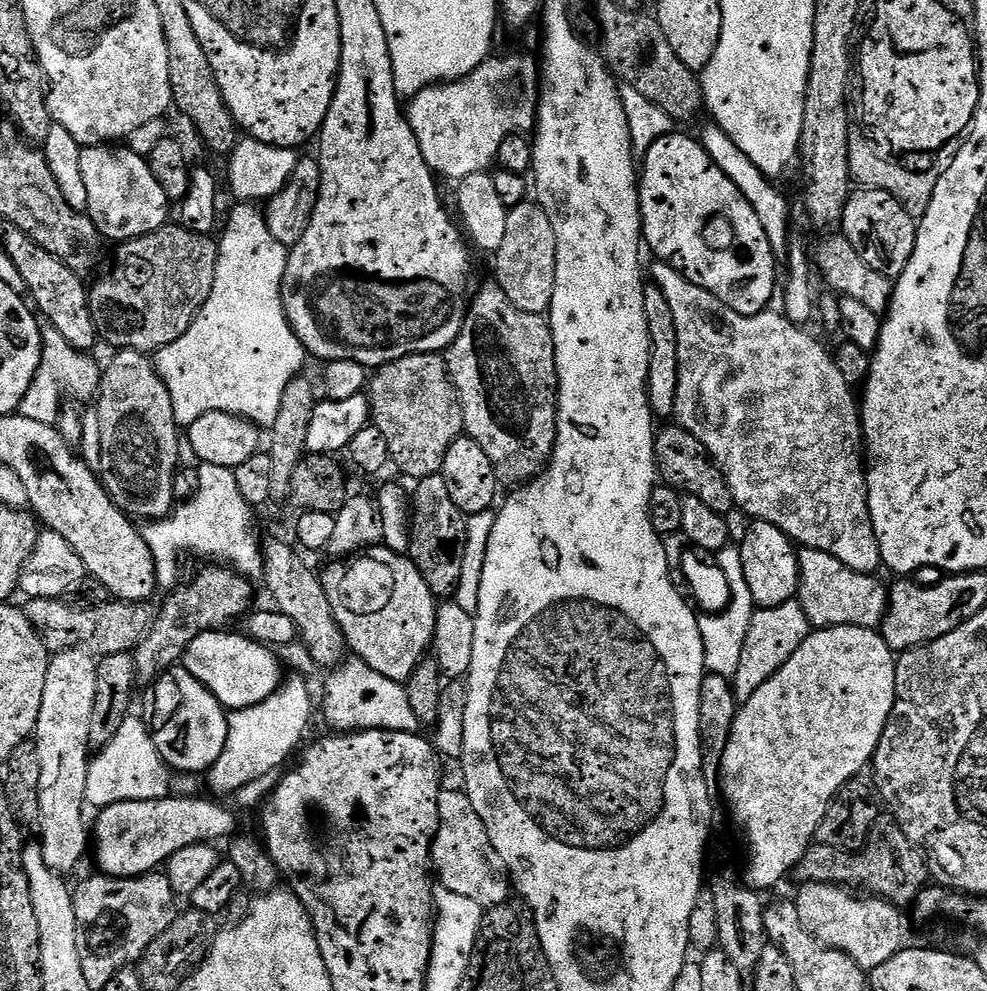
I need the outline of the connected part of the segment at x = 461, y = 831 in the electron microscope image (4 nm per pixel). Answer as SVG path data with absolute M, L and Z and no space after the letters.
M445 787L436 800L438 830L432 843L435 875L444 888L462 894L462 898L470 898L470 902L478 902L485 910L507 905L508 891L511 893L514 885L506 862L502 854L494 850L494 842L490 842L490 834L486 834L486 826L482 826L482 818L478 818L474 802L470 802L467 792L456 788Z

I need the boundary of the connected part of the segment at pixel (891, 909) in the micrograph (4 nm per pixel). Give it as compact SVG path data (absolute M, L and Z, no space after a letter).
M805 883L800 890L794 903L805 930L824 947L846 954L859 968L871 970L890 962L905 943L901 909L884 899L859 900L838 884Z

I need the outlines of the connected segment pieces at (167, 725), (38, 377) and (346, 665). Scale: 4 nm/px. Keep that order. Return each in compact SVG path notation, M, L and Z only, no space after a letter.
M183 666L167 669L155 681L155 688L156 709L150 719L150 731L158 754L177 773L207 773L226 746L229 713L211 690Z
M45 329L42 334L39 368L32 378L30 388L23 394L19 415L43 425L54 426L59 421L62 411L60 402L64 395L70 394L74 398L91 401L99 393L102 368L90 357L91 355L70 346L57 331Z
M357 656L343 661L329 674L322 710L325 720L335 727L335 731L401 731L407 727L411 715L409 698L399 681L378 674Z

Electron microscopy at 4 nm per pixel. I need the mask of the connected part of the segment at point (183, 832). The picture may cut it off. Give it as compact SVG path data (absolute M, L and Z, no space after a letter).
M196 799L130 800L99 809L96 836L94 832L96 864L100 867L97 869L106 876L147 876L155 873L159 864L160 867L167 865L178 850L191 844L217 842L237 831L230 809L212 800Z

